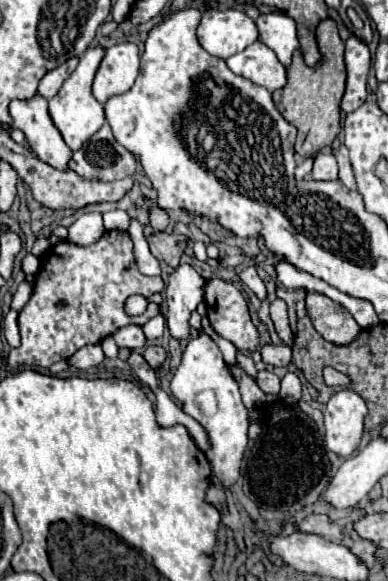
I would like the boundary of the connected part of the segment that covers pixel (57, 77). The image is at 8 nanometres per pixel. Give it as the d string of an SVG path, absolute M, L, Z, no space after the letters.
M74 57L74 59L68 59L68 61L66 61L64 65L60 65L58 69L54 69L54 71L46 73L46 75L44 75L44 79L40 81L38 95L42 95L44 99L52 99L52 97L60 91L62 83L72 75L72 71L76 69L76 65L78 65L78 59Z

